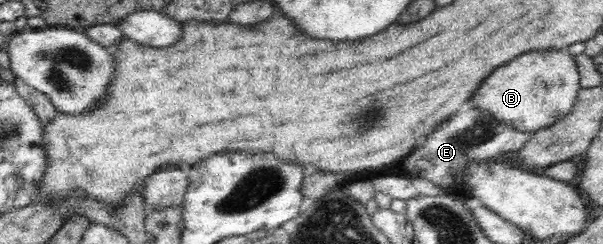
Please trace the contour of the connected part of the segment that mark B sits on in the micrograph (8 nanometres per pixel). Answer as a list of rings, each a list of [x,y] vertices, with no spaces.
[[[533,51],[495,69],[470,100],[495,122],[536,132],[569,115],[581,89],[577,61],[568,51]]]

